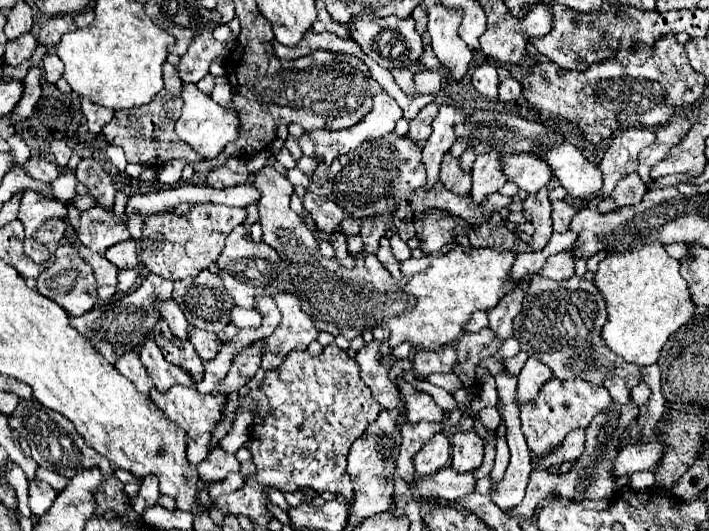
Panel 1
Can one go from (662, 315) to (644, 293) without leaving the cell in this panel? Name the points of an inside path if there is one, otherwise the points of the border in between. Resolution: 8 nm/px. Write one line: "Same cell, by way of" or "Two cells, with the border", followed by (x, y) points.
Same cell, by way of (656, 312)

